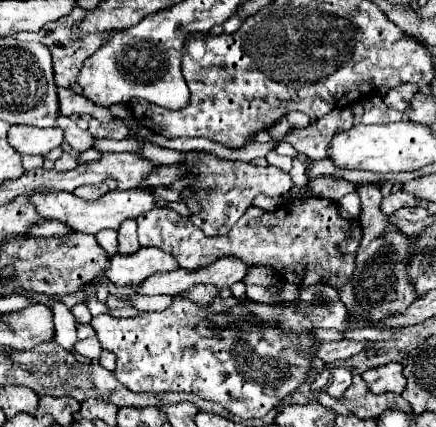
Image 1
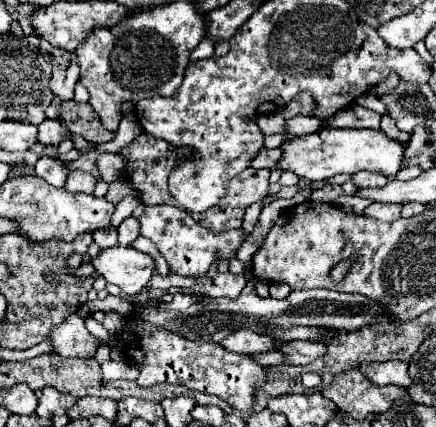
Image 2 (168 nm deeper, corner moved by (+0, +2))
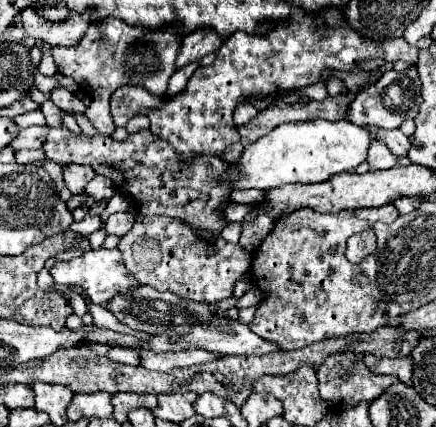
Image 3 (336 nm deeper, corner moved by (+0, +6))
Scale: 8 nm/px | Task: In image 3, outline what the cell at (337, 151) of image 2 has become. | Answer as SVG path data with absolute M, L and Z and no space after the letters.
M313 120L297 124L281 124L267 136L243 150L239 170L247 174L239 188L277 188L283 184L315 184L325 182L333 174L349 172L365 162L373 138L365 128L349 120Z

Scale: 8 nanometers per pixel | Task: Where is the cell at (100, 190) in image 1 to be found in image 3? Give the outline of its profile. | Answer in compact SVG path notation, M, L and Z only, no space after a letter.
M67 164L65 166L65 184L71 190L71 194L81 194L87 186L87 182L95 176L95 170L91 166L81 166L81 164Z

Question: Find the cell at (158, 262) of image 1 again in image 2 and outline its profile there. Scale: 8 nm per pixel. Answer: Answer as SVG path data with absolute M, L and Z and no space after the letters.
M113 246L107 250L101 250L97 258L89 258L89 264L109 282L121 288L123 294L137 294L153 276L155 264L153 260L137 252L129 246Z

